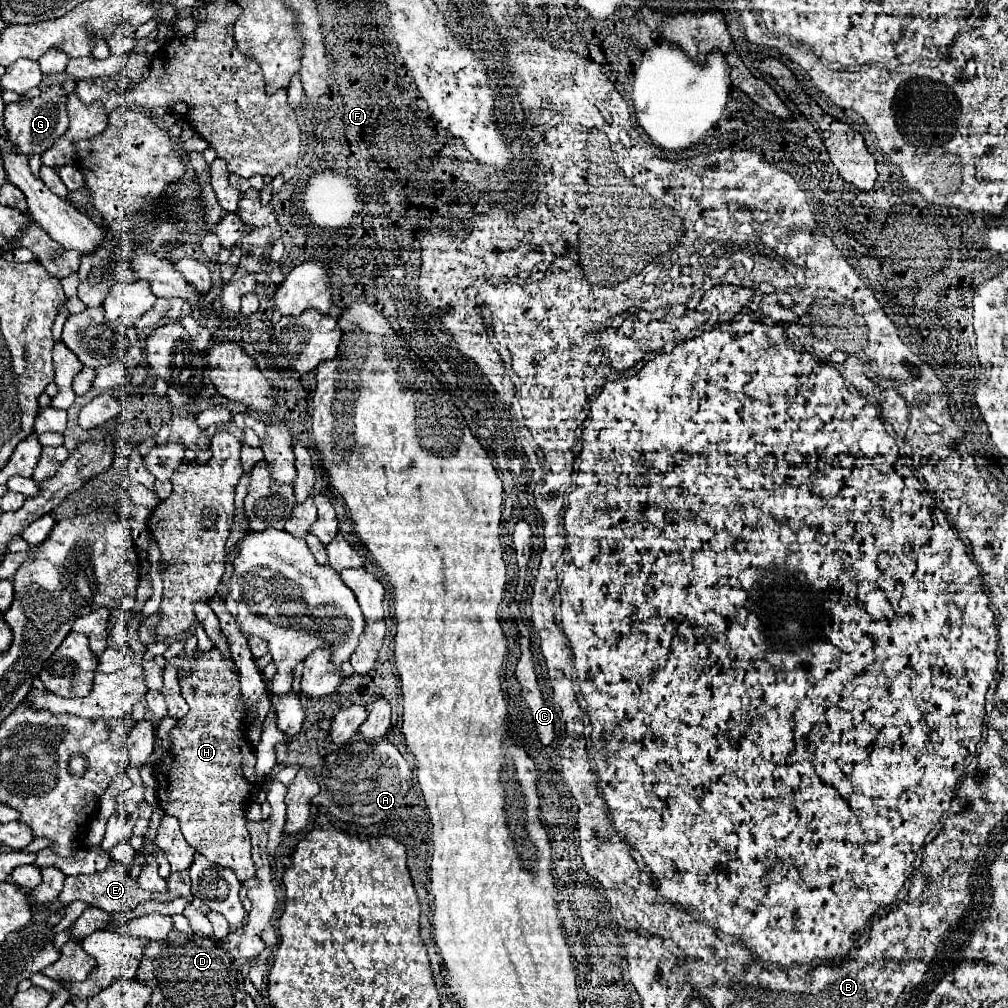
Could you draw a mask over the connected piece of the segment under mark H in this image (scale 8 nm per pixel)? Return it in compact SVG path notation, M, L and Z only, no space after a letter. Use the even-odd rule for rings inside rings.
M215 647L205 651L195 661L195 673L179 681L181 693L189 703L189 713L179 719L179 723L169 731L169 755L153 765L153 775L157 779L157 801L159 807L179 819L183 837L187 843L211 863L229 867L235 871L239 881L247 881L255 877L255 863L251 859L251 837L247 833L247 817L245 807L249 807L257 793L265 787L267 779L255 775L255 753L245 735L247 707L241 701L239 675L235 671L235 663L225 659L223 653Z

